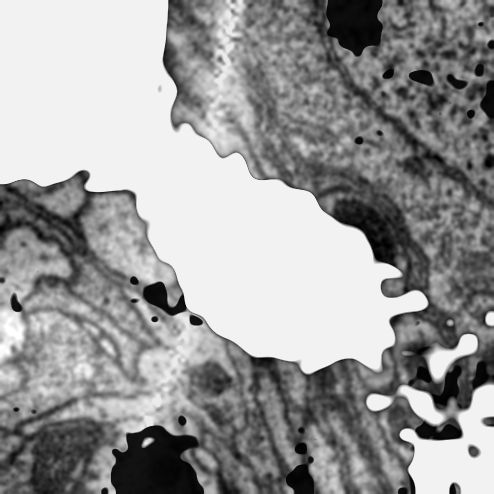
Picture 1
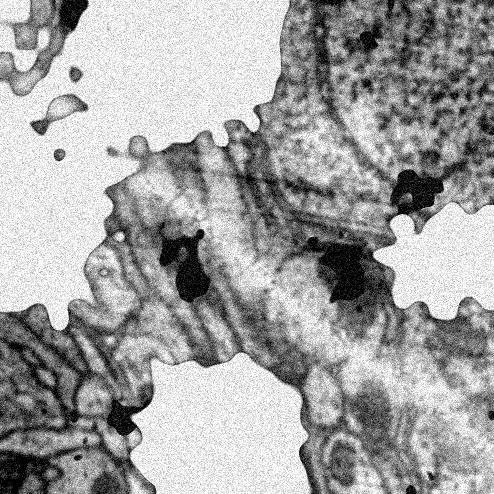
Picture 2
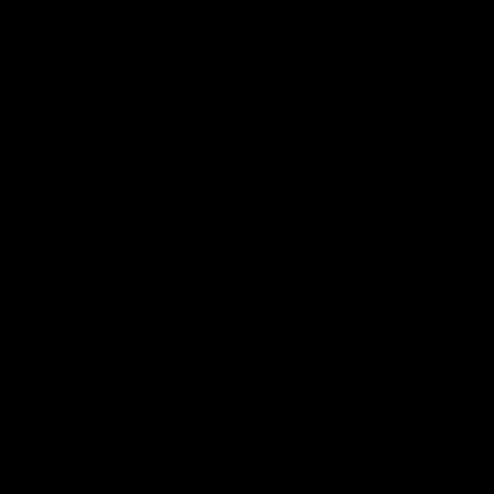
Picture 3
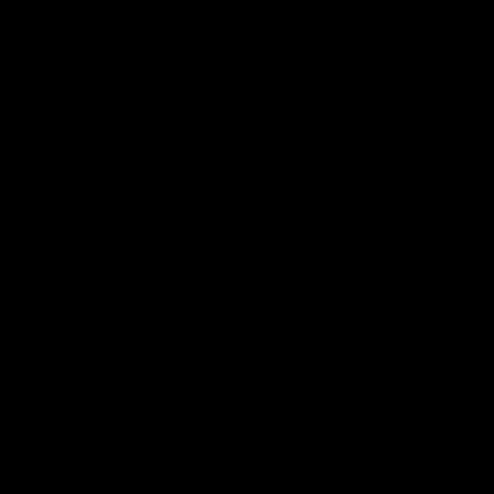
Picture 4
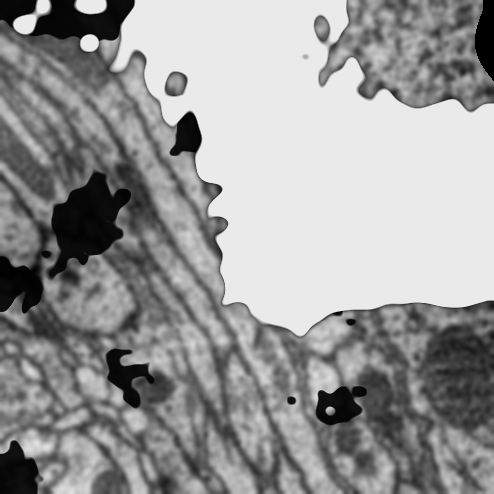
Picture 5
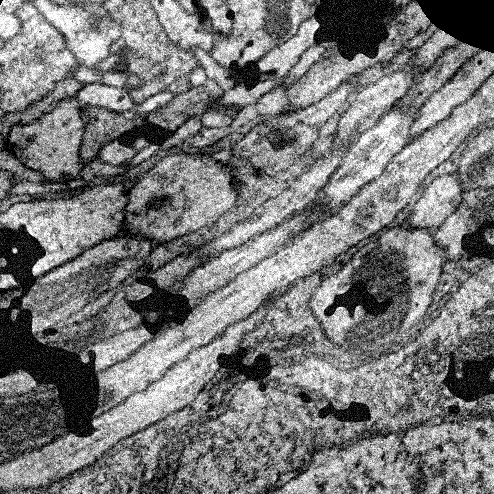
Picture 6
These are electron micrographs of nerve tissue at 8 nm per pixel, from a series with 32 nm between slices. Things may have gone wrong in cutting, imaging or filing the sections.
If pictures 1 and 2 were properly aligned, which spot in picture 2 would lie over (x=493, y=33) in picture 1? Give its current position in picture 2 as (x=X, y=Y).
(x=492, y=96)

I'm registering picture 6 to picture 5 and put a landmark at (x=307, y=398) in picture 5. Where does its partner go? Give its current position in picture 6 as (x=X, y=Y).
(x=424, y=188)

